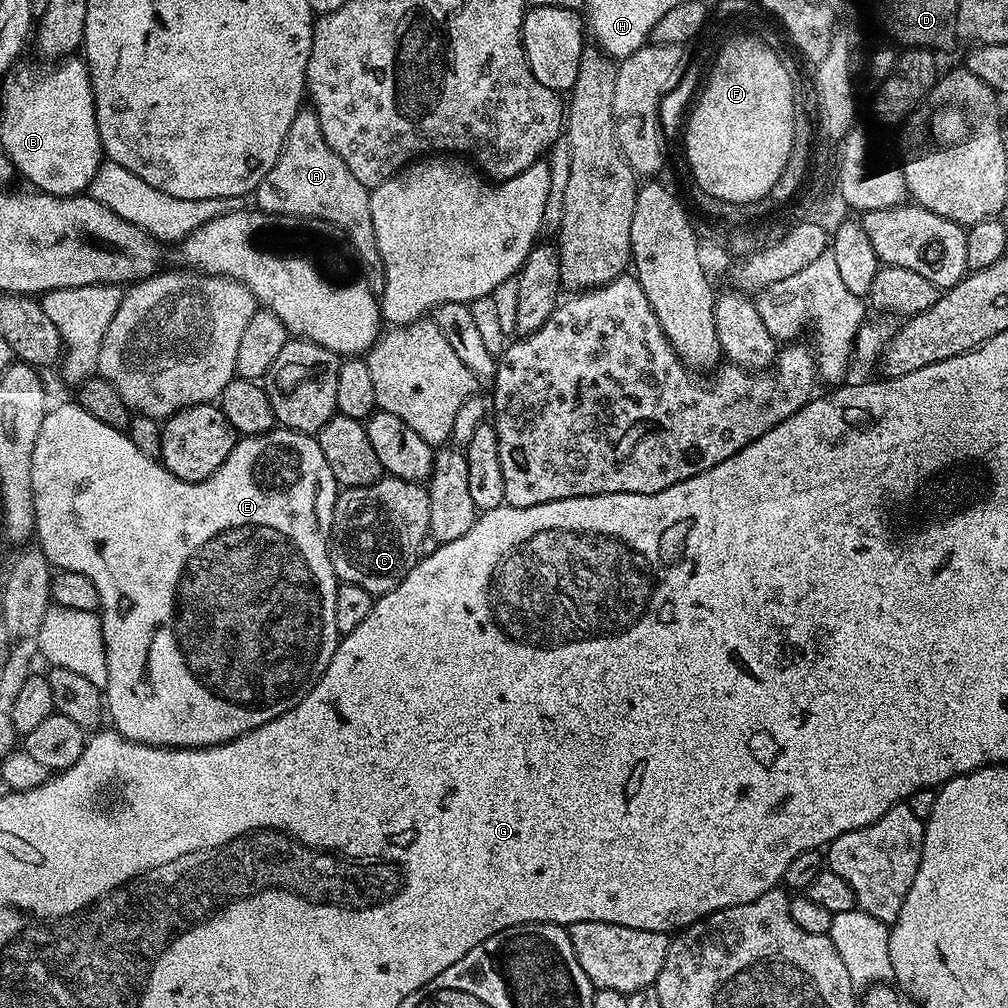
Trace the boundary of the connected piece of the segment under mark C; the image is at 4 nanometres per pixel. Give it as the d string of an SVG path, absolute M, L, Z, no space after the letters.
M385 475L374 484L345 488L337 495L332 519L332 532L328 536L328 553L337 581L371 592L379 598L384 593L394 590L406 574L420 559L418 545L428 534L430 522L430 498L423 483L414 480L399 480L396 476Z

